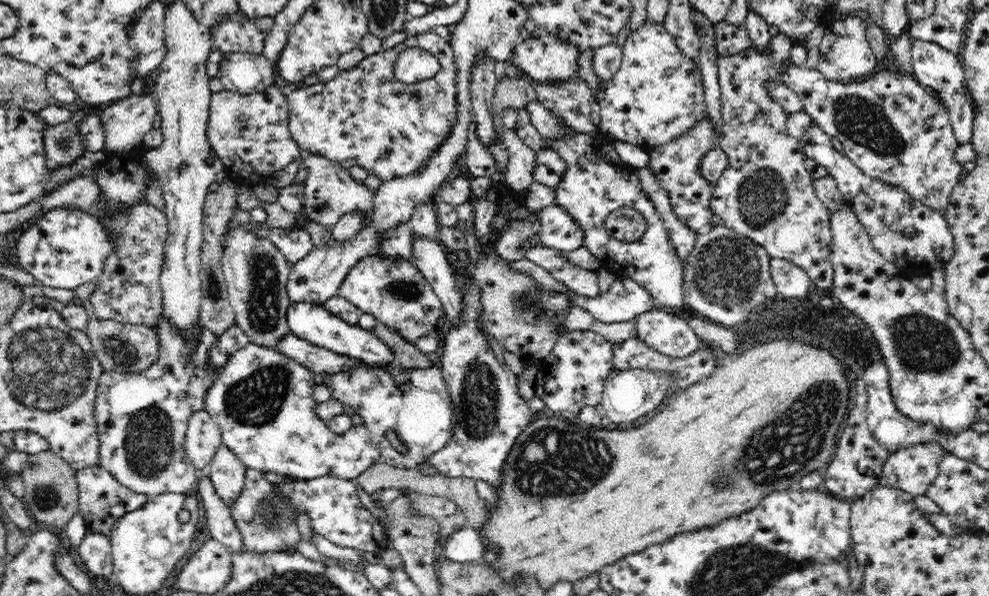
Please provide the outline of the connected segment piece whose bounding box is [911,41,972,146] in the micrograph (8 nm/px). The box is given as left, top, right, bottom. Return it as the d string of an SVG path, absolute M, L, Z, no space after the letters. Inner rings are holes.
M914 41L911 45L913 76L922 86L932 88L940 96L938 101L942 100L945 106L944 111L948 113L948 121L958 146L968 144L972 136L972 103L967 95L965 74L959 57L931 42Z

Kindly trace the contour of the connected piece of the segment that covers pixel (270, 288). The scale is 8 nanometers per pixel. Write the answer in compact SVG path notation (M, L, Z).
M236 206L227 222L226 232L229 233L221 263L227 286L226 295L234 311L235 323L250 337L252 343L270 348L276 338L291 332L287 310L292 302L287 282L292 264L266 236L252 234L258 228L260 227L250 220L250 212Z

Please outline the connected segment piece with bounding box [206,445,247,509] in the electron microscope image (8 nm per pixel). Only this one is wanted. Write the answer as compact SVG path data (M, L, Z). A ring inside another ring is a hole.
M222 445L206 472L216 496L230 509L244 490L247 469Z

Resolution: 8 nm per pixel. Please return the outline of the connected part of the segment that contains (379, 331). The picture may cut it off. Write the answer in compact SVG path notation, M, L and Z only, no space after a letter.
M377 323L375 330L372 331L378 338L384 339L396 353L397 360L402 367L412 369L429 369L437 366L437 363L432 362L428 354L422 352L418 347L404 342L404 339L396 336L388 327Z

